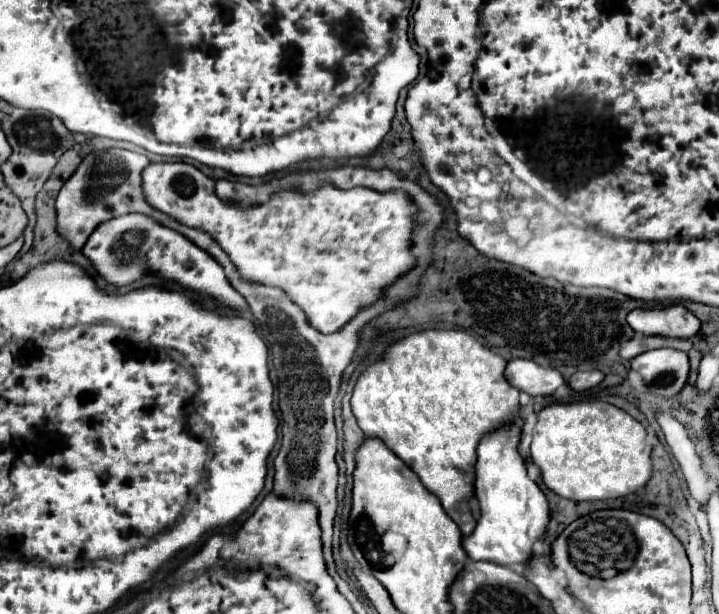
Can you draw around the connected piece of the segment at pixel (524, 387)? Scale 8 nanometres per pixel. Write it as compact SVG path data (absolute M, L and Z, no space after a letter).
M530 359L510 361L504 377L512 387L528 395L552 395L560 385L564 385L564 379L556 369L542 367Z

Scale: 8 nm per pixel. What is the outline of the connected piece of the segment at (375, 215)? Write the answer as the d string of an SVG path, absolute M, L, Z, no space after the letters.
M176 161L176 163L150 163L144 171L142 171L142 189L144 189L144 199L148 201L148 205L154 205L154 209L174 217L176 221L182 221L182 225L188 225L192 229L200 229L200 231L206 231L230 257L230 261L234 263L236 271L240 273L242 279L246 281L254 281L254 283L262 283L262 285L268 285L268 287L278 287L282 289L290 301L294 301L308 317L308 323L318 329L320 333L334 333L334 331L340 331L344 329L344 325L348 321L352 321L362 309L374 305L386 291L386 287L390 287L394 281L398 281L400 277L404 277L414 265L416 265L416 257L412 255L412 235L414 235L414 213L418 213L416 205L412 205L412 199L408 197L408 193L404 193L402 189L390 189L390 193L380 193L380 191L374 191L374 189L368 189L368 187L352 187L352 189L336 189L332 183L324 183L320 185L318 189L314 191L296 191L296 189L286 189L286 191L276 191L272 193L270 201L266 201L266 209L264 209L264 203L260 205L250 205L250 203L244 203L244 201L224 201L216 195L214 191L214 185L216 181L208 175L204 175L200 169L196 169L194 165L190 163L182 163L182 161Z

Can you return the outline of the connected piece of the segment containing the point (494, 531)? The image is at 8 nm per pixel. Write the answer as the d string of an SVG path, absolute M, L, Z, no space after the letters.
M518 419L518 423L486 435L478 445L476 497L478 497L478 505L480 505L480 519L478 519L474 533L464 539L464 549L466 549L468 557L474 561L496 561L498 565L528 565L530 559L534 557L532 545L536 541L540 541L548 531L550 509L548 509L546 495L528 477L526 465L516 451L518 439L520 439L520 427L522 427L522 421Z

